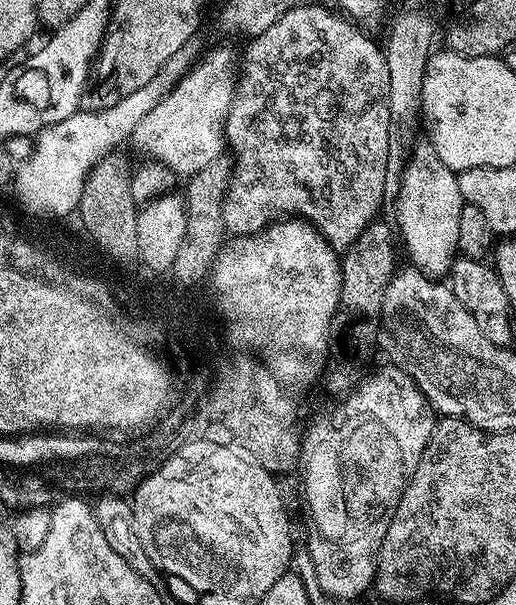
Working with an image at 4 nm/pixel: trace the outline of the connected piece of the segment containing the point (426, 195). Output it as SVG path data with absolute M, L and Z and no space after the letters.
M430 141L416 142L410 148L403 176L399 182L399 223L397 235L407 246L410 266L432 277L443 277L450 272L457 258L458 234L464 201L459 188L459 177L437 157Z

